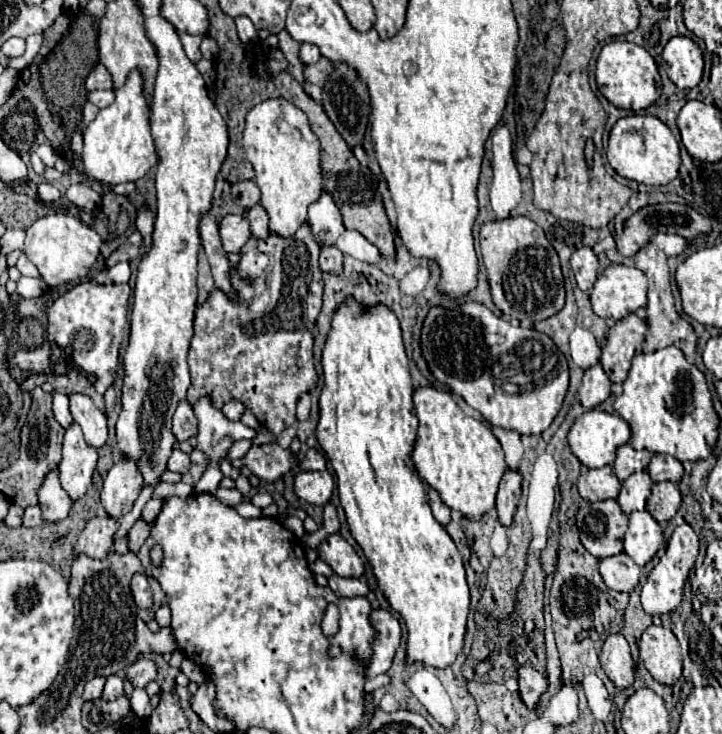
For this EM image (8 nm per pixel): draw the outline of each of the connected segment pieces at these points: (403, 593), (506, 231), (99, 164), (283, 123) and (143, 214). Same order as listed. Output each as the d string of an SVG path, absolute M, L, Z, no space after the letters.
M348 299L332 317L332 331L328 335L324 353L322 353L322 367L324 367L324 387L320 393L320 421L316 427L316 435L318 435L318 443L322 447L322 451L326 453L326 457L332 463L332 469L336 473L336 485L338 485L338 495L340 495L340 505L346 513L346 521L350 525L350 533L356 539L356 543L362 547L372 573L378 581L378 589L382 591L382 595L386 597L386 601L390 603L390 607L400 613L402 621L406 623L408 629L408 637L406 637L406 663L428 663L432 667L450 667L456 657L462 653L464 649L464 635L466 635L466 621L468 621L468 613L470 613L470 587L466 583L466 571L464 571L464 563L462 563L462 555L456 549L454 541L450 539L450 535L446 533L446 529L434 519L430 505L428 505L428 483L416 473L414 465L412 465L412 453L414 453L414 443L416 443L416 431L418 431L418 417L414 413L414 405L412 405L412 379L410 379L410 371L408 371L408 357L402 345L402 331L398 325L396 315L386 309L384 305L376 305L372 309L362 309L354 299Z
M508 217L508 219L496 219L488 221L480 229L480 249L482 259L488 273L490 283L490 295L494 305L506 315L516 317L524 325L532 325L536 321L548 319L550 315L558 313L564 307L564 277L560 271L560 261L554 251L554 247L546 241L544 231L528 217Z
M134 69L130 71L126 83L116 89L116 101L100 109L98 117L90 125L86 125L82 163L90 179L114 187L118 183L142 179L150 171L150 167L158 163L156 147L150 137L150 113L152 109L144 93L142 71Z
M268 99L258 103L246 115L244 151L256 171L256 185L262 191L262 207L270 217L270 231L292 237L306 223L310 203L322 195L320 143L310 131L308 117L286 99Z
M148 205L140 207L138 219L136 219L136 227L138 227L138 231L140 231L142 237L144 237L144 247L146 247L146 251L148 251L150 245L152 245L152 223L154 223L154 211L152 211Z

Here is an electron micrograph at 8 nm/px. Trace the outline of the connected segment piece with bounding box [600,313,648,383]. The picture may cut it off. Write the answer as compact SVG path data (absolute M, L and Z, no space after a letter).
M630 313L628 317L620 319L608 331L606 345L604 345L602 357L600 357L600 365L604 367L604 371L612 383L622 383L626 379L630 361L632 361L634 353L638 351L638 347L642 345L646 329L648 329L646 321L642 321L640 317Z

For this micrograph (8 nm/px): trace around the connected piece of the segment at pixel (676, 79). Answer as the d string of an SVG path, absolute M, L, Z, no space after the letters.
M672 37L664 51L662 61L666 75L678 89L692 89L702 79L704 59L700 47L688 37Z

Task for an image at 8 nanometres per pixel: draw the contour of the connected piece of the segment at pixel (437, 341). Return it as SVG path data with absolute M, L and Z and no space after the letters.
M468 301L454 309L434 305L424 319L420 347L434 379L462 397L490 425L520 435L540 435L562 407L568 389L568 363L562 351L548 335L514 327L482 303Z

